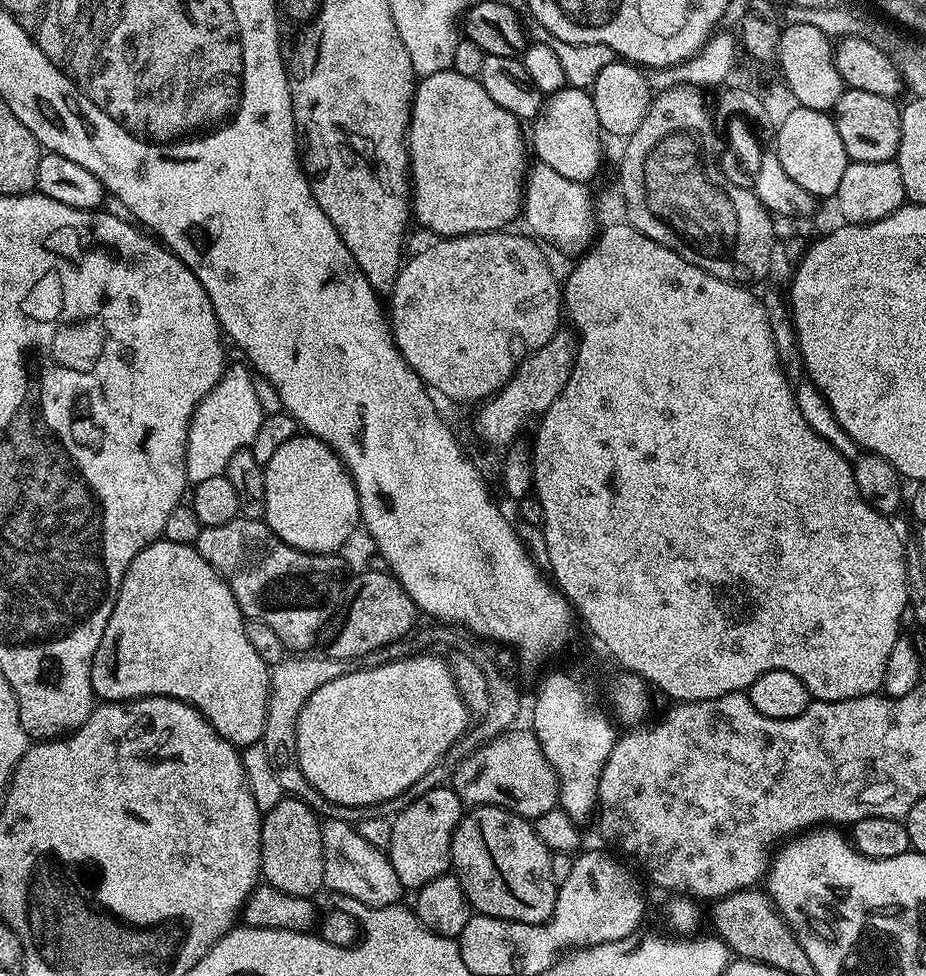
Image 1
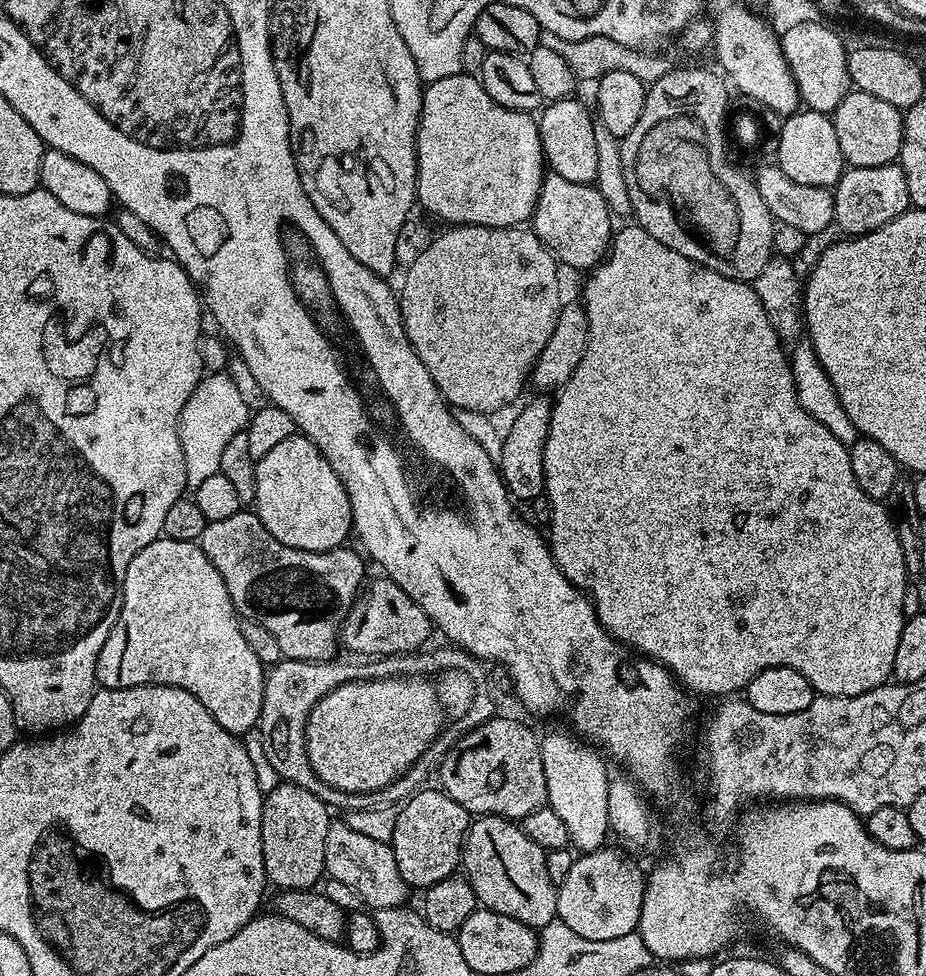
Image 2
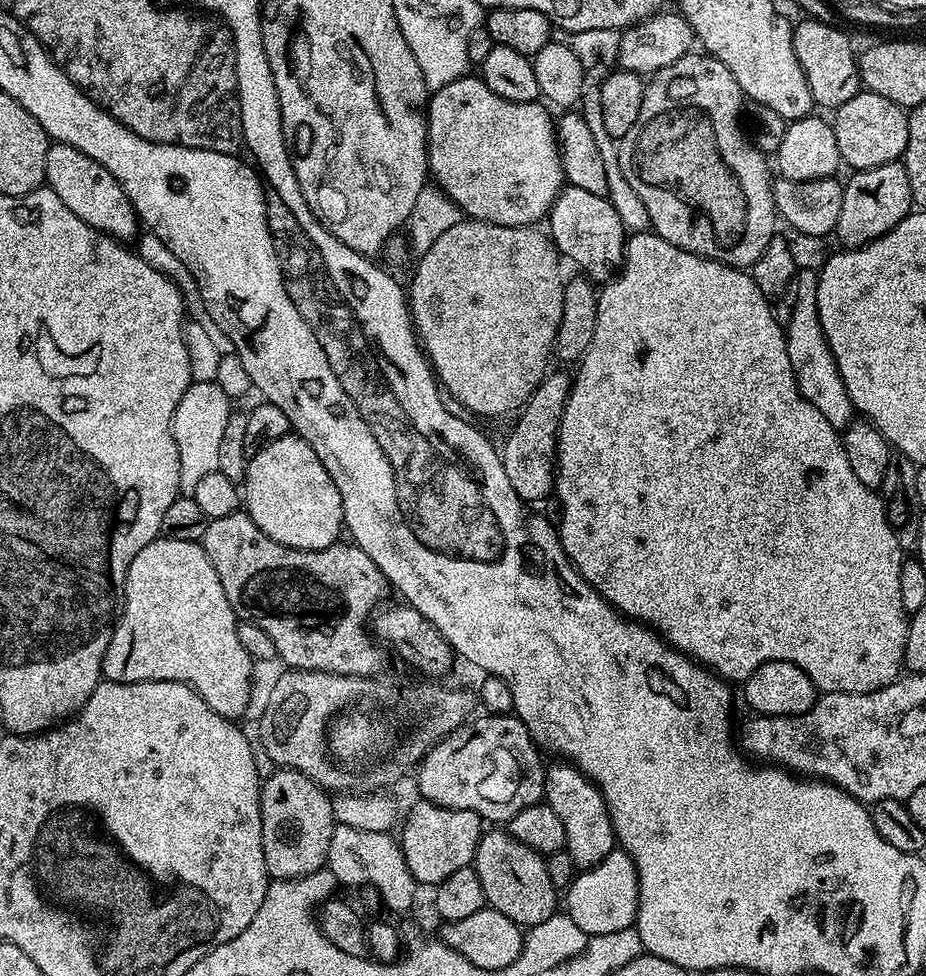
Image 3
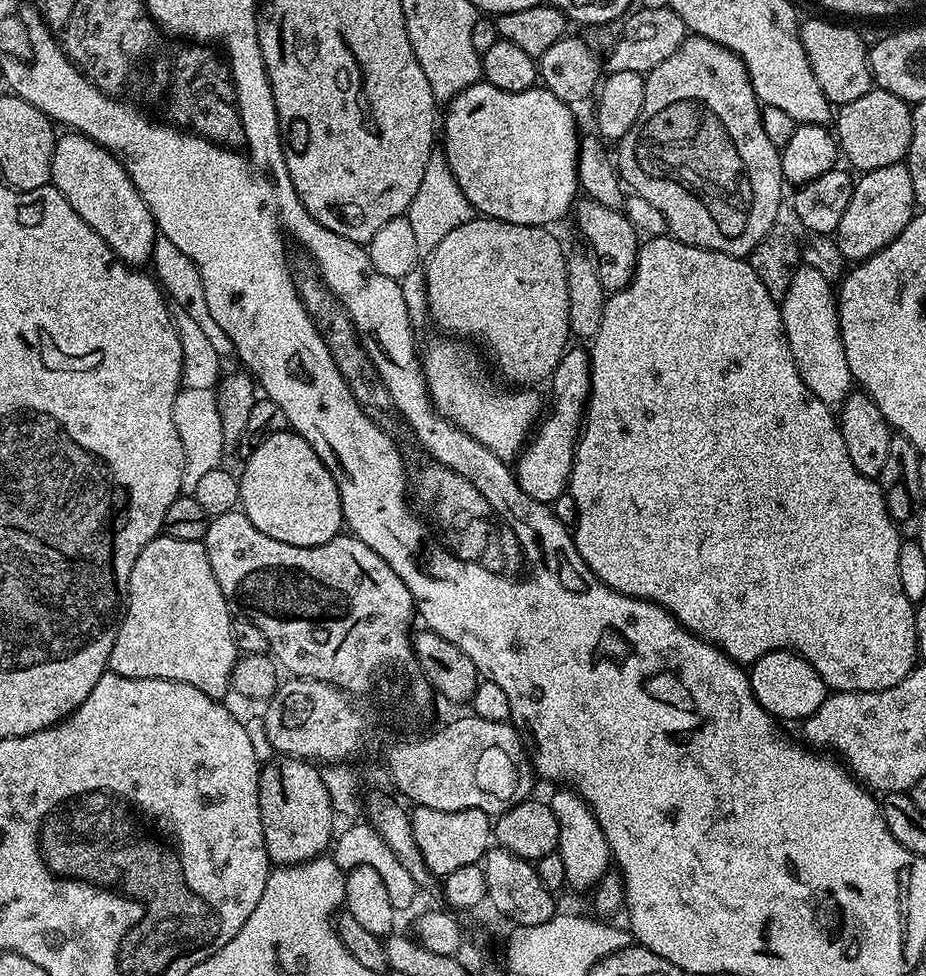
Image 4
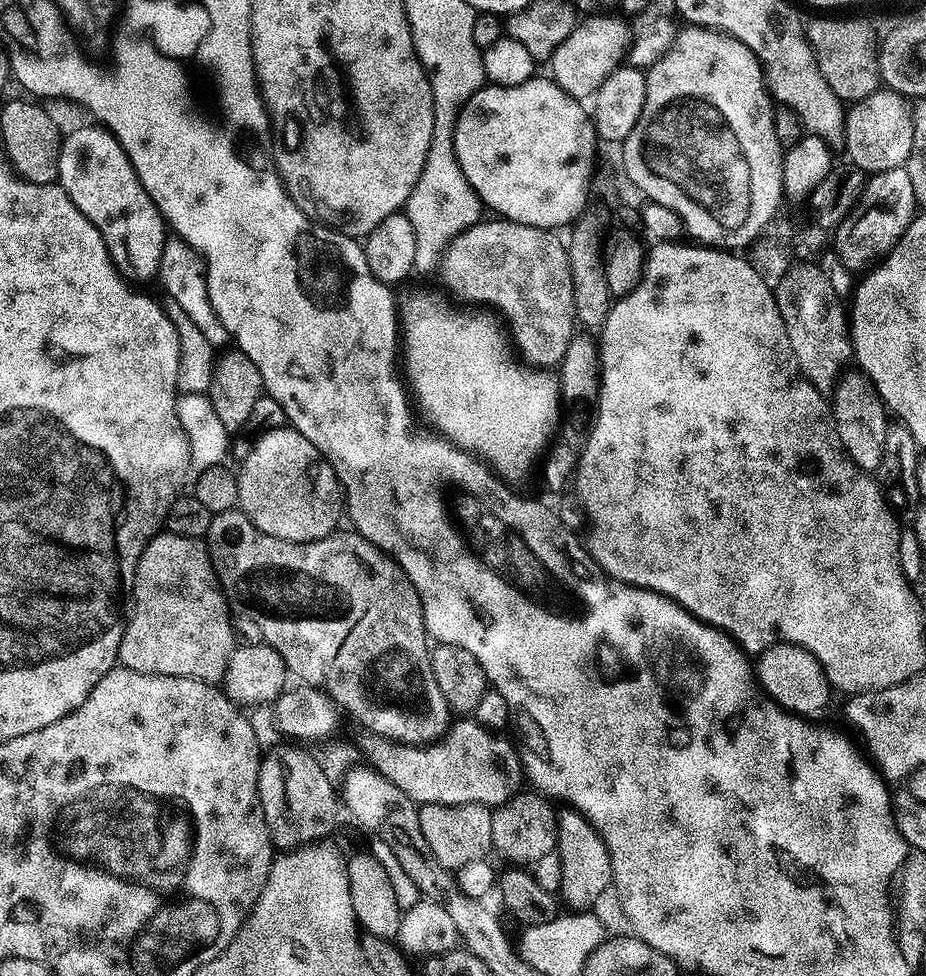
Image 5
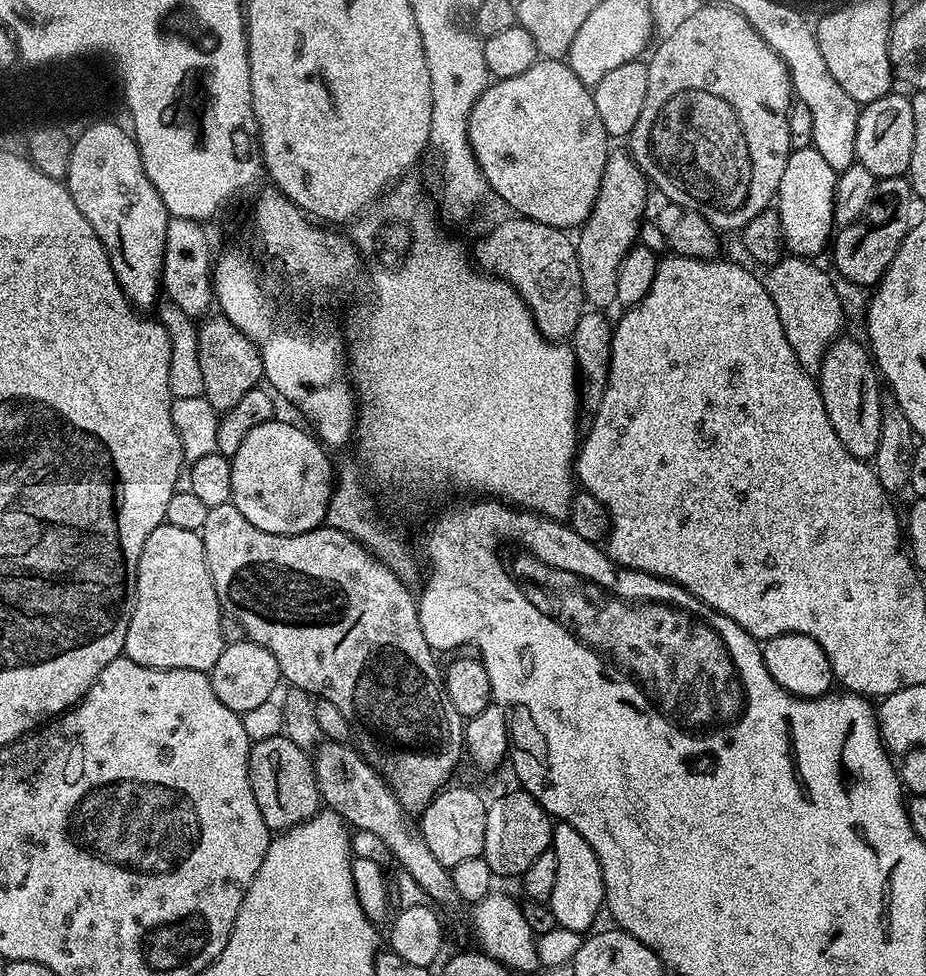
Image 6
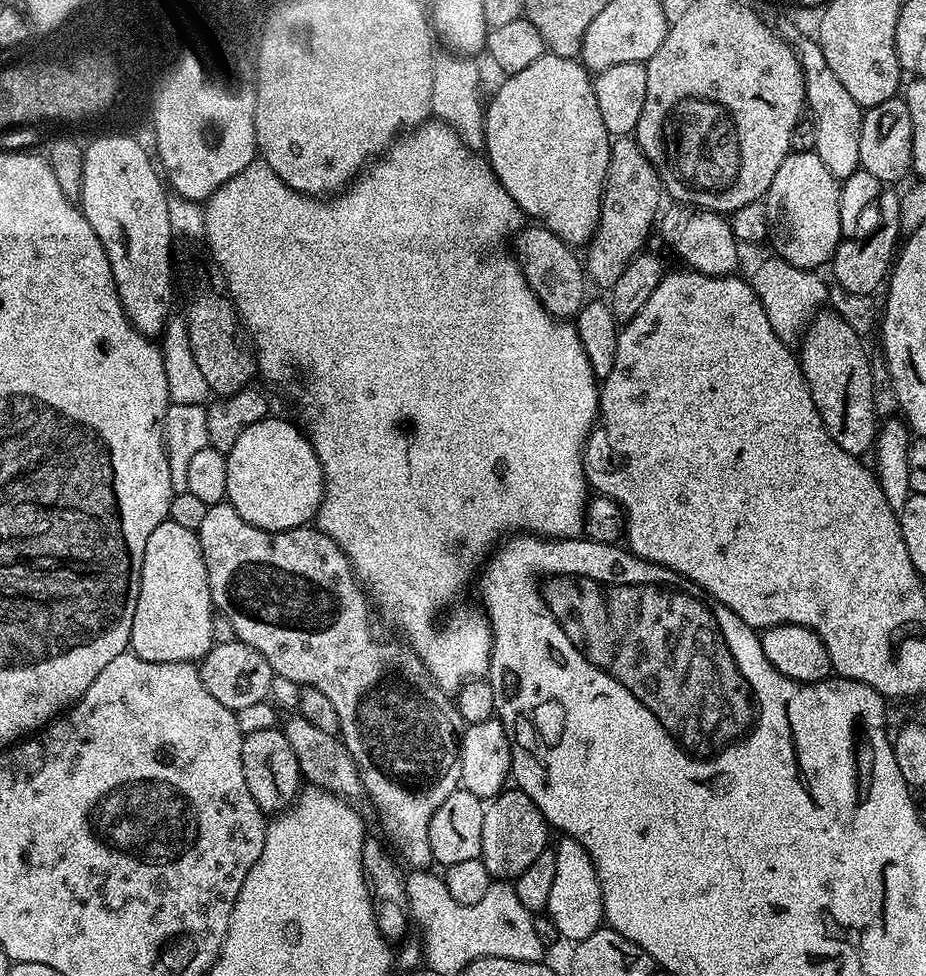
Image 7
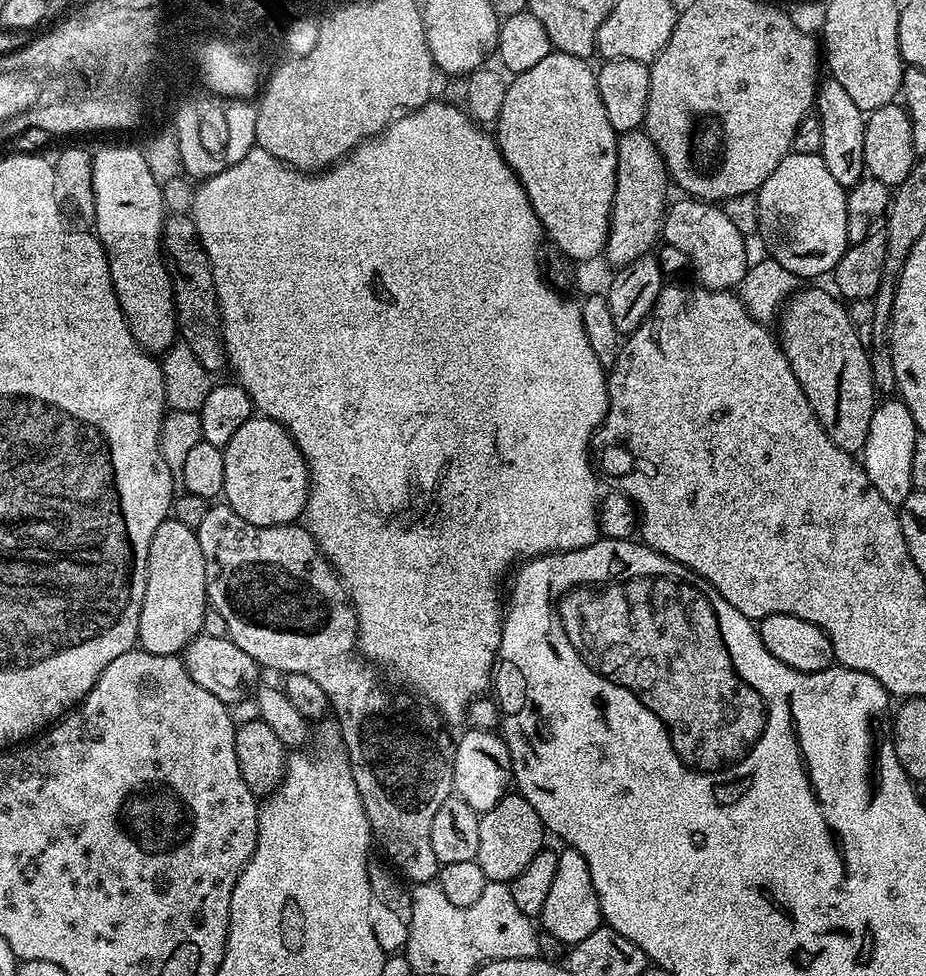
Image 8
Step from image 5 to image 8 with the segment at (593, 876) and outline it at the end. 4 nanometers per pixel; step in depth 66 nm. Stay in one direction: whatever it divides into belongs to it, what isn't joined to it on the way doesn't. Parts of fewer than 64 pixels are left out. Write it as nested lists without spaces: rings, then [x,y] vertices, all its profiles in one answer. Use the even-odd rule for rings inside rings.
[[[565,847],[560,852],[558,871],[554,874],[546,906],[542,906],[538,920],[543,931],[549,932],[567,946],[582,942],[582,938],[590,938],[590,934],[602,926],[598,894],[594,890],[594,882],[590,882],[590,866],[586,866],[586,858],[582,858],[578,850]]]

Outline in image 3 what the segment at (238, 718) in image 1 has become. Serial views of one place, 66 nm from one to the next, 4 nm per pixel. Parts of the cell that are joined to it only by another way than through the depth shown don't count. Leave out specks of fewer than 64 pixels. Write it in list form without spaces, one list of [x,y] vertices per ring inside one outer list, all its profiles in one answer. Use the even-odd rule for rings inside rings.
[[[161,535],[142,546],[142,550],[134,554],[134,562],[130,562],[122,611],[112,632],[110,646],[106,646],[103,679],[127,684],[147,680],[188,684],[202,697],[206,706],[210,706],[210,710],[230,721],[239,721],[252,696],[254,659],[238,638],[237,623],[236,611],[226,598],[226,590],[222,590],[218,570],[214,570],[203,543]]]

